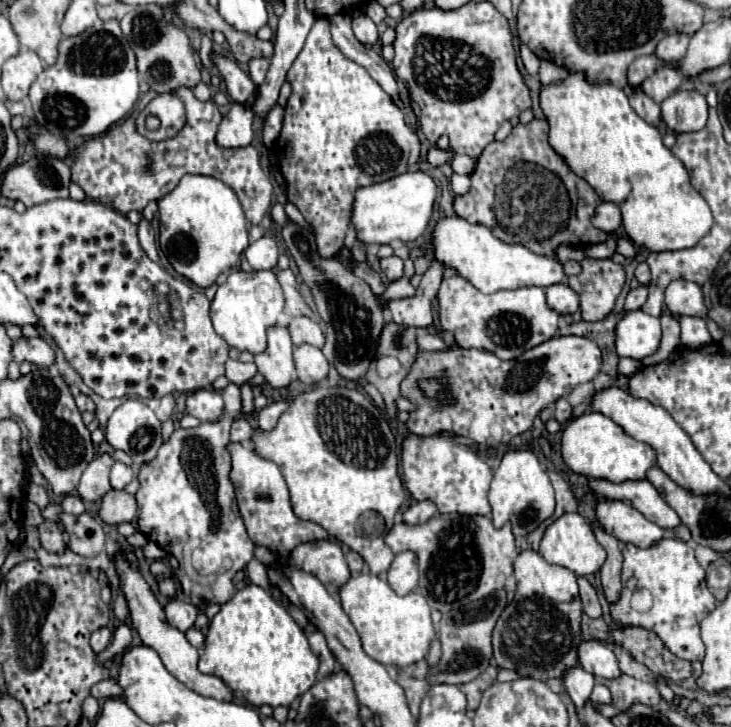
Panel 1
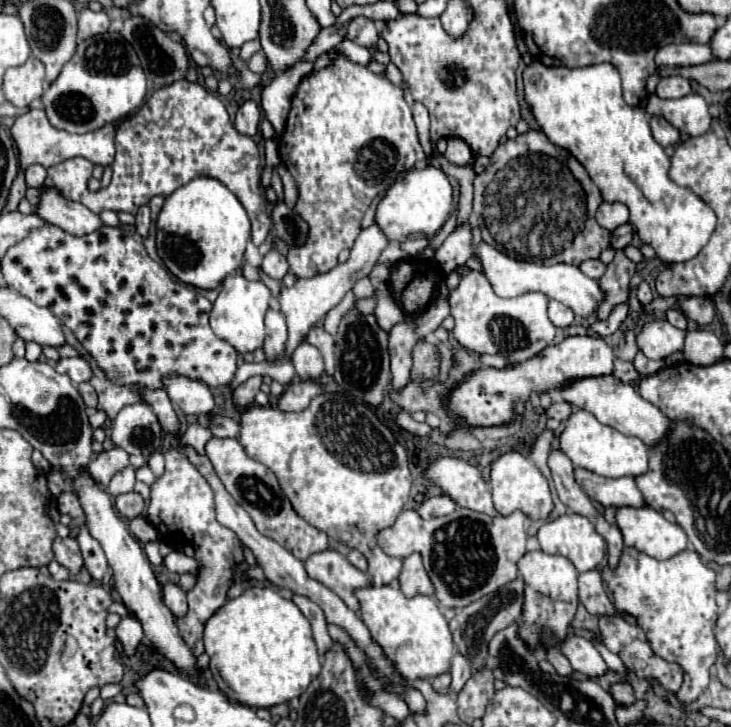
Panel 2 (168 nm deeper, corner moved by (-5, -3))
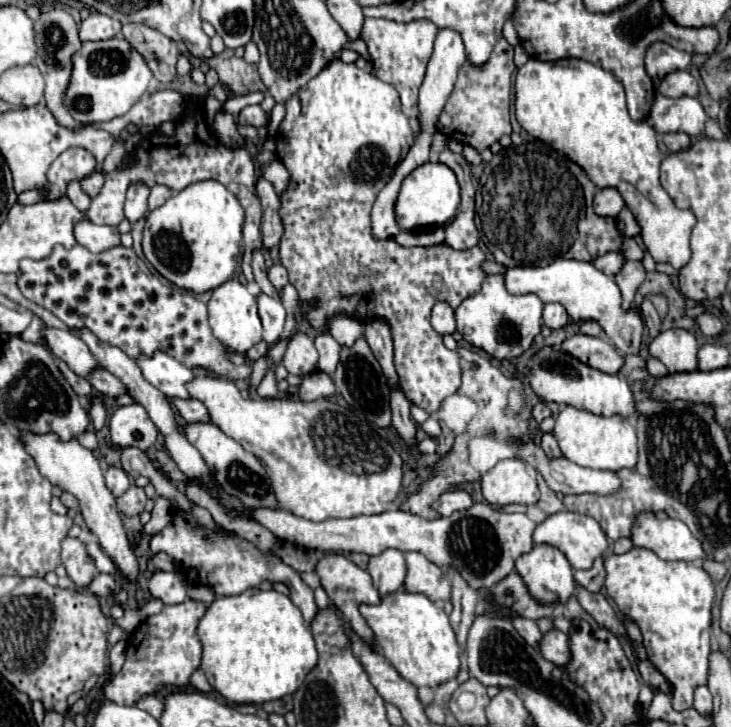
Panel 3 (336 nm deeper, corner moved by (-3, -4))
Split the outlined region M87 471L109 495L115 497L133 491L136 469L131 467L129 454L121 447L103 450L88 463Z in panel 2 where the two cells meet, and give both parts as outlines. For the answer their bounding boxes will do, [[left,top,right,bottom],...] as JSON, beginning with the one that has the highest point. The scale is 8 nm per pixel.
[[87,446,131,488],[107,466,137,497]]

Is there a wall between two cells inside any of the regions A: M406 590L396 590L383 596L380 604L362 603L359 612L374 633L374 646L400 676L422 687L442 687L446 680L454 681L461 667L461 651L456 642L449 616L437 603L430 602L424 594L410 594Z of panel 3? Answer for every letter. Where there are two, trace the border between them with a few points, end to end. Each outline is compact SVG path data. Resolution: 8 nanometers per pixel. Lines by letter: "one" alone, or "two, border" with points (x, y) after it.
A: one

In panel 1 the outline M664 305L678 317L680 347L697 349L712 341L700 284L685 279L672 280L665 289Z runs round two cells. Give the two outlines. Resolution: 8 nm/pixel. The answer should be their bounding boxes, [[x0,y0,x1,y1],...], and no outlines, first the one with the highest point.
[[664,279,707,320],[678,316,712,349]]

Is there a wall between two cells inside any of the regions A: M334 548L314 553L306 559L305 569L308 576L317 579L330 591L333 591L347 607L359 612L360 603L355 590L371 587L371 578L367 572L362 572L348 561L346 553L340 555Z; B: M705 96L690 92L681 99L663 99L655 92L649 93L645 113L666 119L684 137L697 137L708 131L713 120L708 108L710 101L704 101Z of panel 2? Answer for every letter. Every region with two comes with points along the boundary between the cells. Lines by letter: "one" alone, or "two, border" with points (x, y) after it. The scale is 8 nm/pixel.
A: one
B: one

